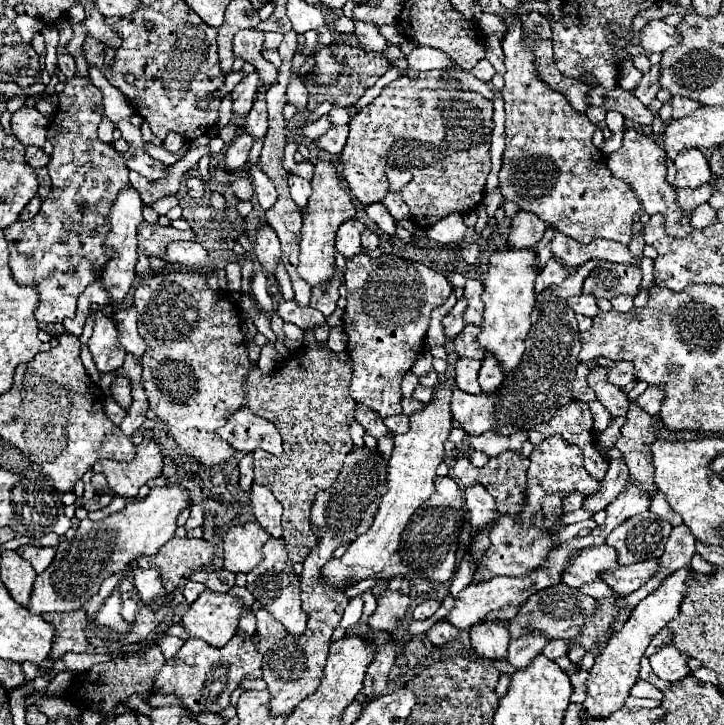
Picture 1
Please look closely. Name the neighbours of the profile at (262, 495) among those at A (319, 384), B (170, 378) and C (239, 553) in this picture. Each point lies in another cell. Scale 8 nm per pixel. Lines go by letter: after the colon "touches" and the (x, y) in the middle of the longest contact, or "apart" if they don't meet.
A: touches (277, 501)
B: apart
C: touches (263, 528)

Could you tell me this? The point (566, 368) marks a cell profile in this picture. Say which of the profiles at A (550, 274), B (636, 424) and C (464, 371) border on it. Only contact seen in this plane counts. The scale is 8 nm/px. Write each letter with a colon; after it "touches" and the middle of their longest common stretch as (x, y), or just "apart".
A: touches (556, 283)
B: apart
C: touches (469, 392)

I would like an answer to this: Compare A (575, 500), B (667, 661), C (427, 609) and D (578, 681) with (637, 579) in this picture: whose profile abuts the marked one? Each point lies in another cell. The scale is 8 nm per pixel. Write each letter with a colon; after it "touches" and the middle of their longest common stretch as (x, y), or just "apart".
A: apart
B: apart
C: apart
D: apart

